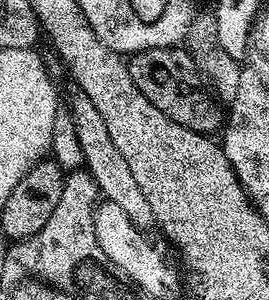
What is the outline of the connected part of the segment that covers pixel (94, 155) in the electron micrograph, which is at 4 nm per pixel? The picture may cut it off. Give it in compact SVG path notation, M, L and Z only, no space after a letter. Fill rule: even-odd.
M80 94L74 95L73 100L73 132L77 135L77 144L81 147L81 156L85 159L84 167L91 174L91 178L97 183L97 191L104 199L115 202L115 206L123 209L123 214L131 218L131 222L142 230L154 227L155 221L151 205L147 202L143 190L139 190L139 182L135 182L131 170L127 167L127 161L123 154L111 142L111 134L107 134L107 126L99 110L95 110L95 102L91 98Z

